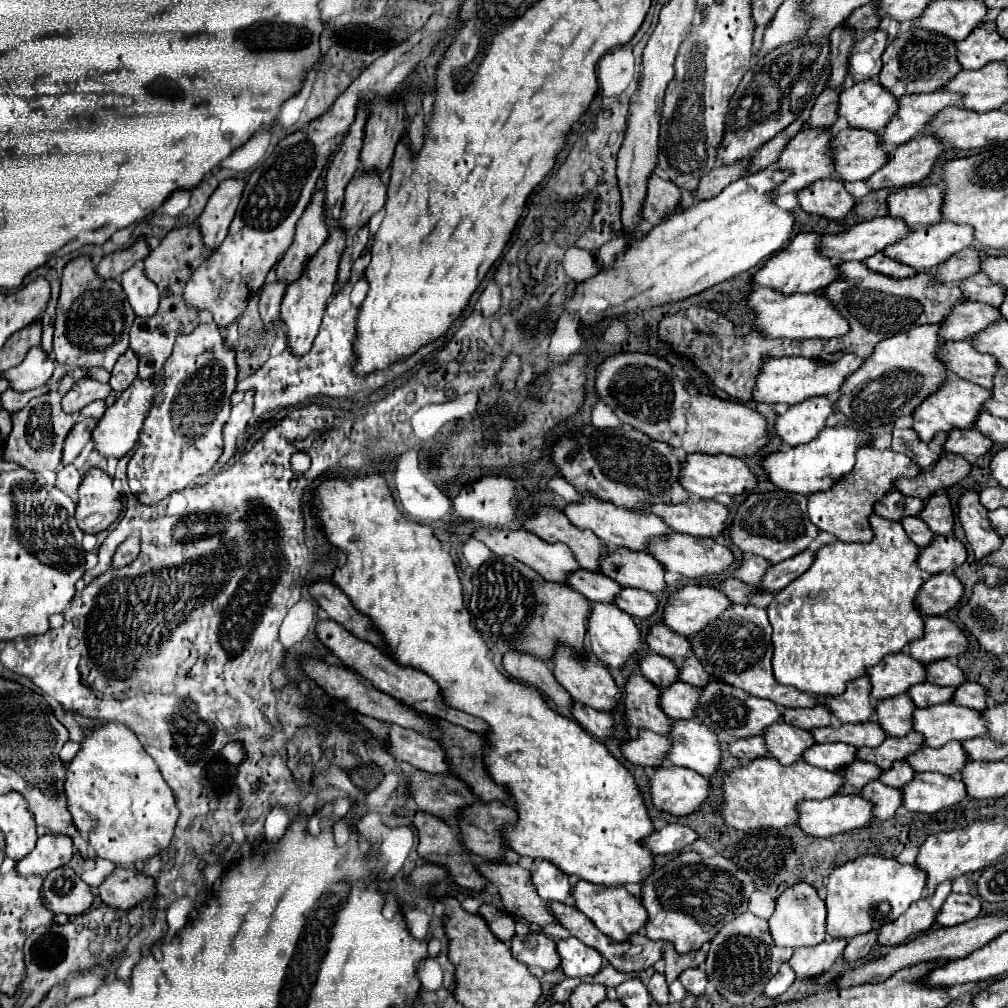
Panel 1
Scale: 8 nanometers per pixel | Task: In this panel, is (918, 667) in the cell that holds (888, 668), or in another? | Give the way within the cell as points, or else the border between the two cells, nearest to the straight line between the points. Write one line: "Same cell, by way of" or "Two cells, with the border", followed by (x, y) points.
Same cell, by way of (911, 679)

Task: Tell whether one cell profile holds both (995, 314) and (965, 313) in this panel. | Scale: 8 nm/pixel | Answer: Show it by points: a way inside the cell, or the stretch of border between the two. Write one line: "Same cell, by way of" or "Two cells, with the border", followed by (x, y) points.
Same cell, by way of (980, 306)

